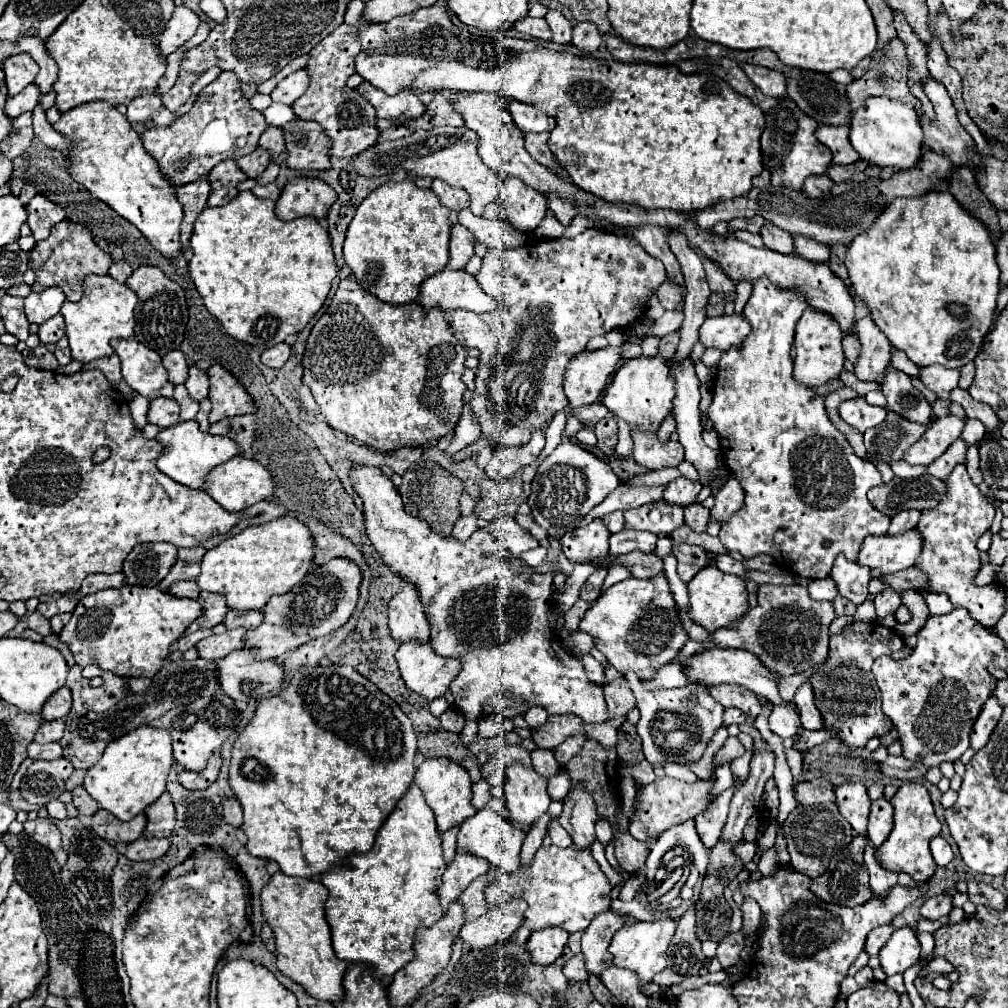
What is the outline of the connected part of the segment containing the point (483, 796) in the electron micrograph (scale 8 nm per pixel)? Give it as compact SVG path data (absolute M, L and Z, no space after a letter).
M486 780L472 784L472 806L480 810L482 806L486 806L488 800L490 800L490 784Z

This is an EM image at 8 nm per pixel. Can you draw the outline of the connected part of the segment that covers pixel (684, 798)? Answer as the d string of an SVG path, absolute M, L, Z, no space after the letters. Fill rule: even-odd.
M658 778L652 784L644 786L640 796L636 798L634 806L634 816L632 820L640 820L648 826L650 838L658 838L666 828L672 828L676 824L682 824L696 814L704 812L708 804L714 800L714 796L708 796L714 780L696 780L694 784L686 784L680 780L670 780L670 778Z

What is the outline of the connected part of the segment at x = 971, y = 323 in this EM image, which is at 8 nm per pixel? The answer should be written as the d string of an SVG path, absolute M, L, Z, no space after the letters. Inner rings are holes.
M926 192L926 194L914 196L914 198L892 200L886 206L886 212L882 212L882 216L878 216L878 220L866 232L862 232L862 236L856 236L854 242L848 246L844 266L848 270L852 288L856 290L856 296L866 304L866 308L872 314L872 320L878 322L878 328L886 334L890 344L894 348L902 350L916 366L924 368L928 364L942 364L946 368L962 368L964 364L972 362L978 356L982 340L984 340L984 336L992 324L992 316L996 312L996 298L1000 292L1000 288L998 288L1000 268L996 264L996 250L994 250L988 230L984 228L982 222L974 220L968 212L964 212L964 208L954 200L954 196L950 192Z

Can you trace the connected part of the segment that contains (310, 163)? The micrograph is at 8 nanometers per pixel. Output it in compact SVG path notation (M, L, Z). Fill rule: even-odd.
M294 118L282 126L288 158L292 170L328 170L330 168L330 140L316 122Z

